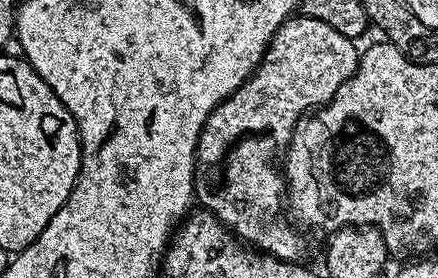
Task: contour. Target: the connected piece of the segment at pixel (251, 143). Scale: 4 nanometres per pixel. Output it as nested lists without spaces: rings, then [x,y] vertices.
[[[303,17],[285,19],[269,41],[256,70],[230,98],[223,99],[212,110],[200,134],[196,146],[195,194],[199,206],[218,217],[237,239],[275,259],[300,261],[304,255],[304,239],[286,214],[286,179],[276,172],[276,154],[291,144],[298,120],[329,103],[334,93],[356,73],[361,57],[356,46],[353,40],[342,37],[338,29],[330,29],[326,21]]]

